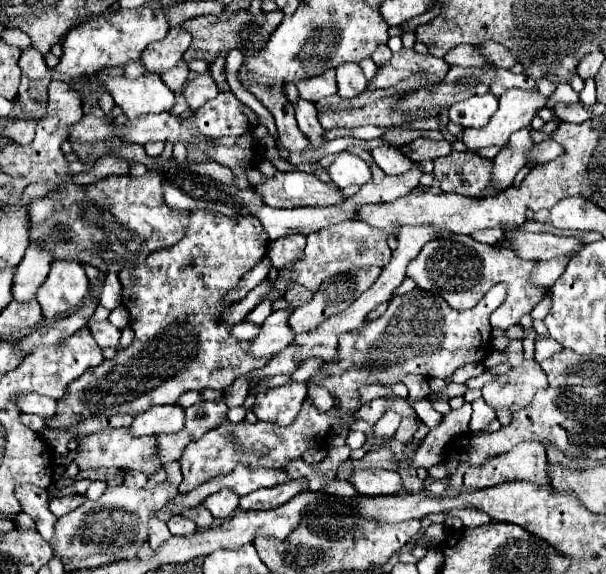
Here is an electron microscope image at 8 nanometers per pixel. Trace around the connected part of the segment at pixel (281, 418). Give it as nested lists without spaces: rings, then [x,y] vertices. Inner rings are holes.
[[[285,383],[281,387],[273,387],[257,395],[253,411],[257,419],[277,425],[291,425],[301,409],[301,403],[307,397],[305,391],[307,387],[303,383]]]

